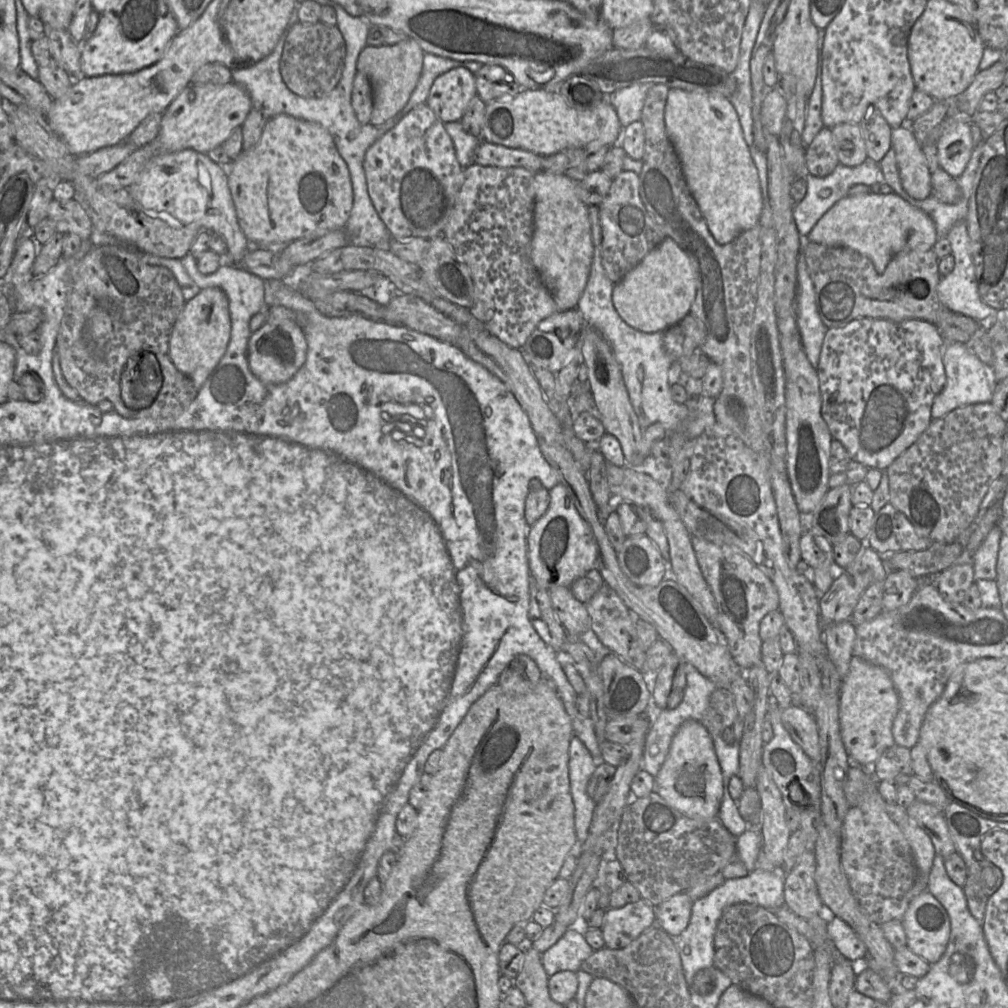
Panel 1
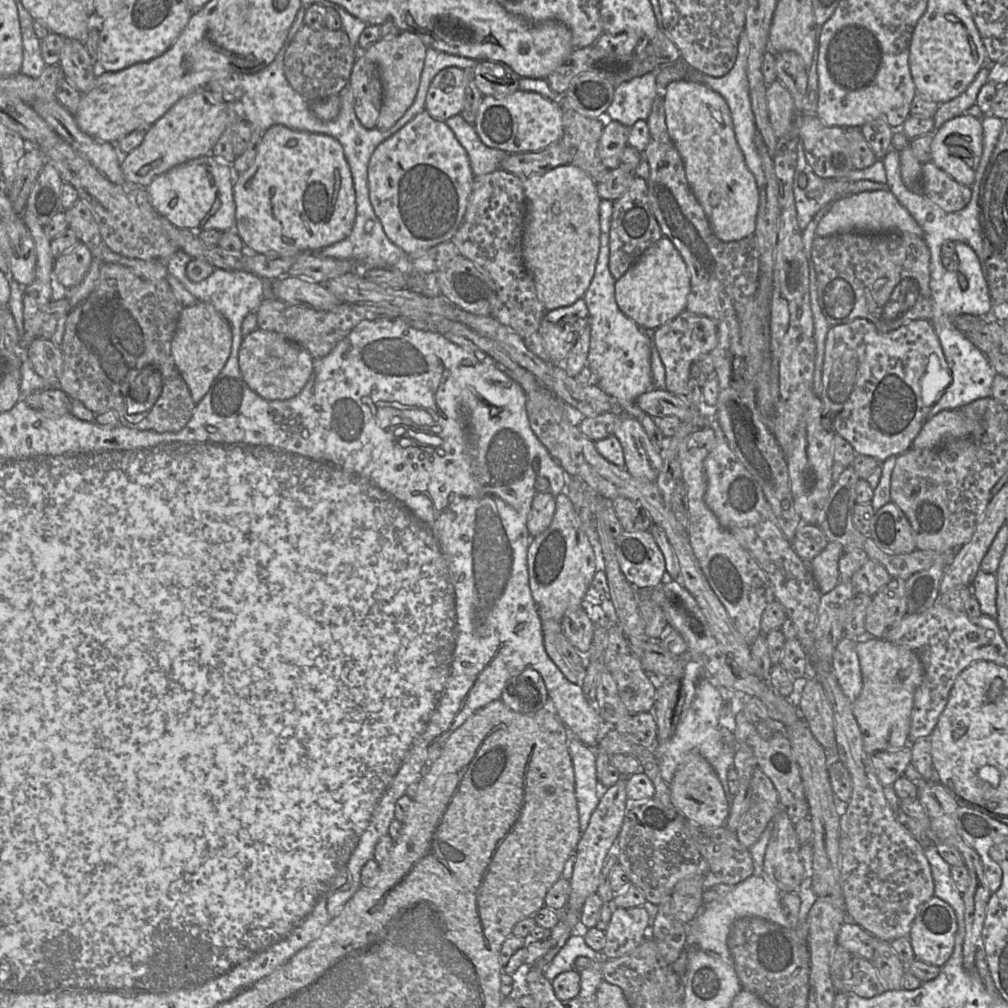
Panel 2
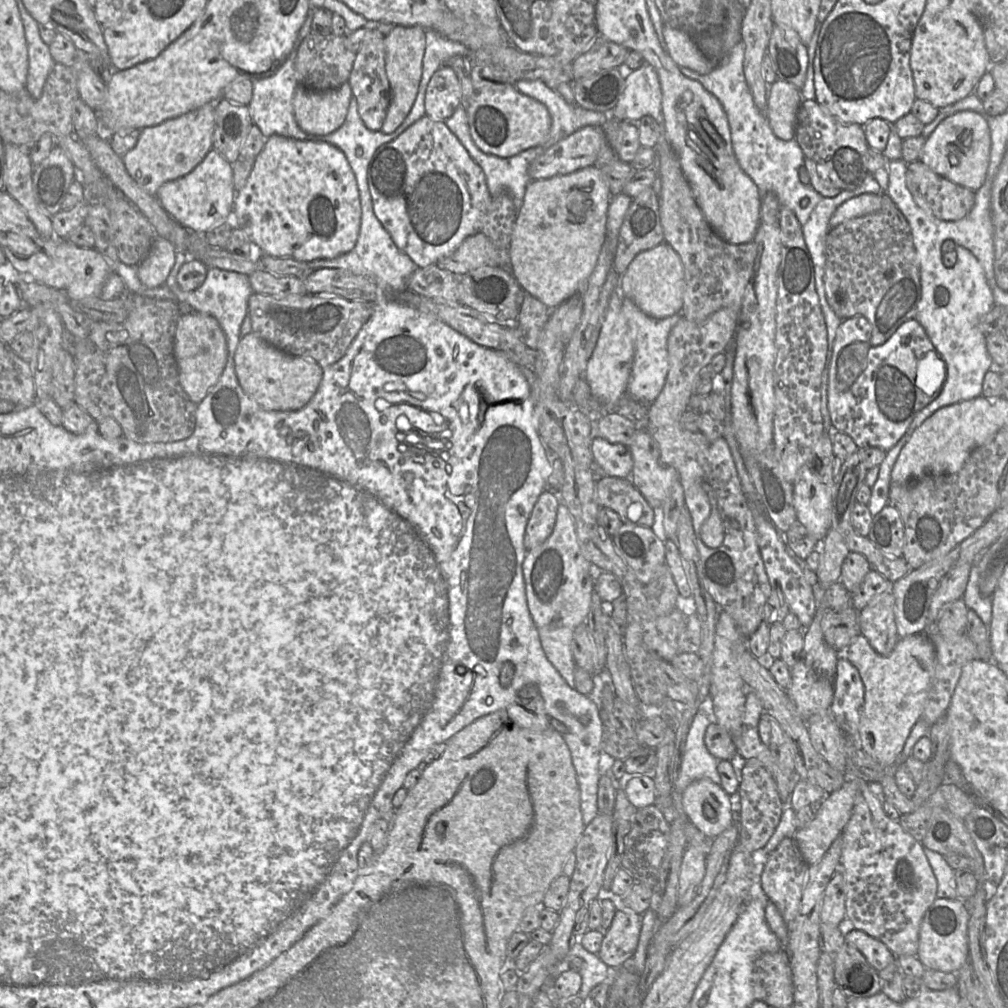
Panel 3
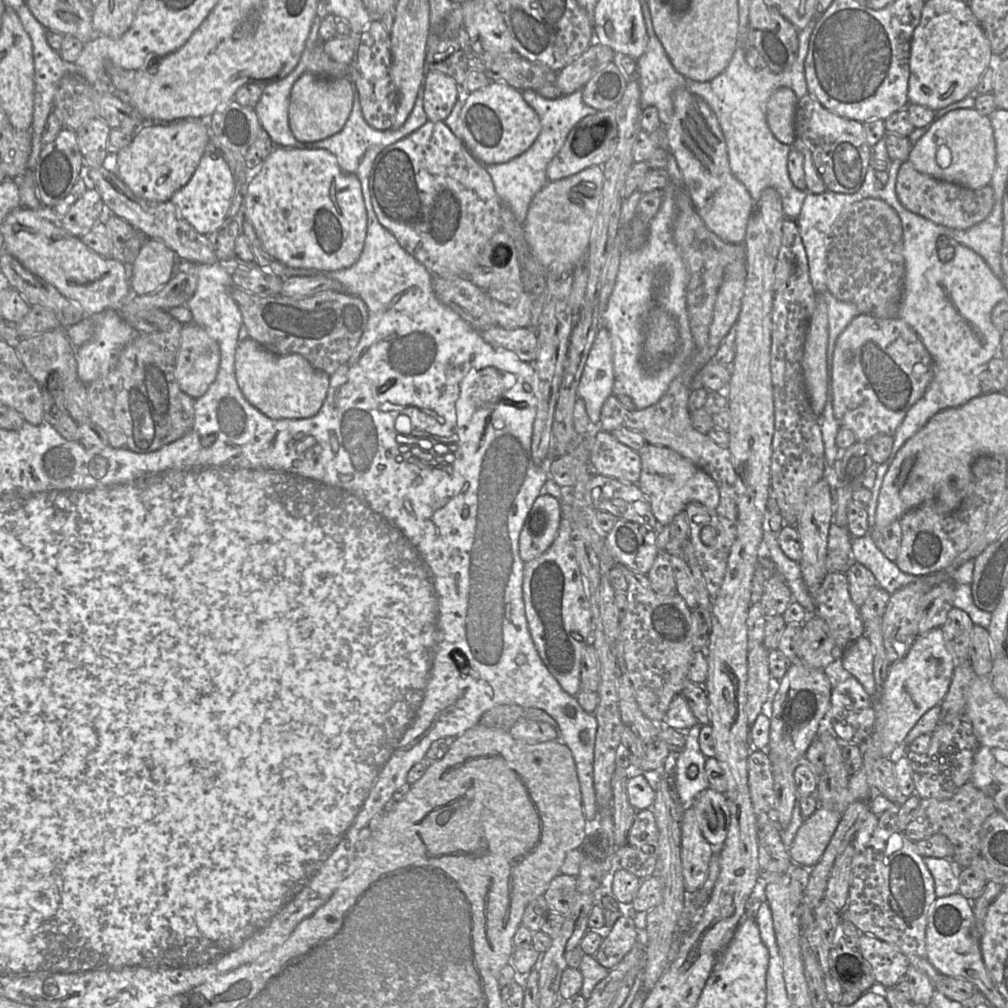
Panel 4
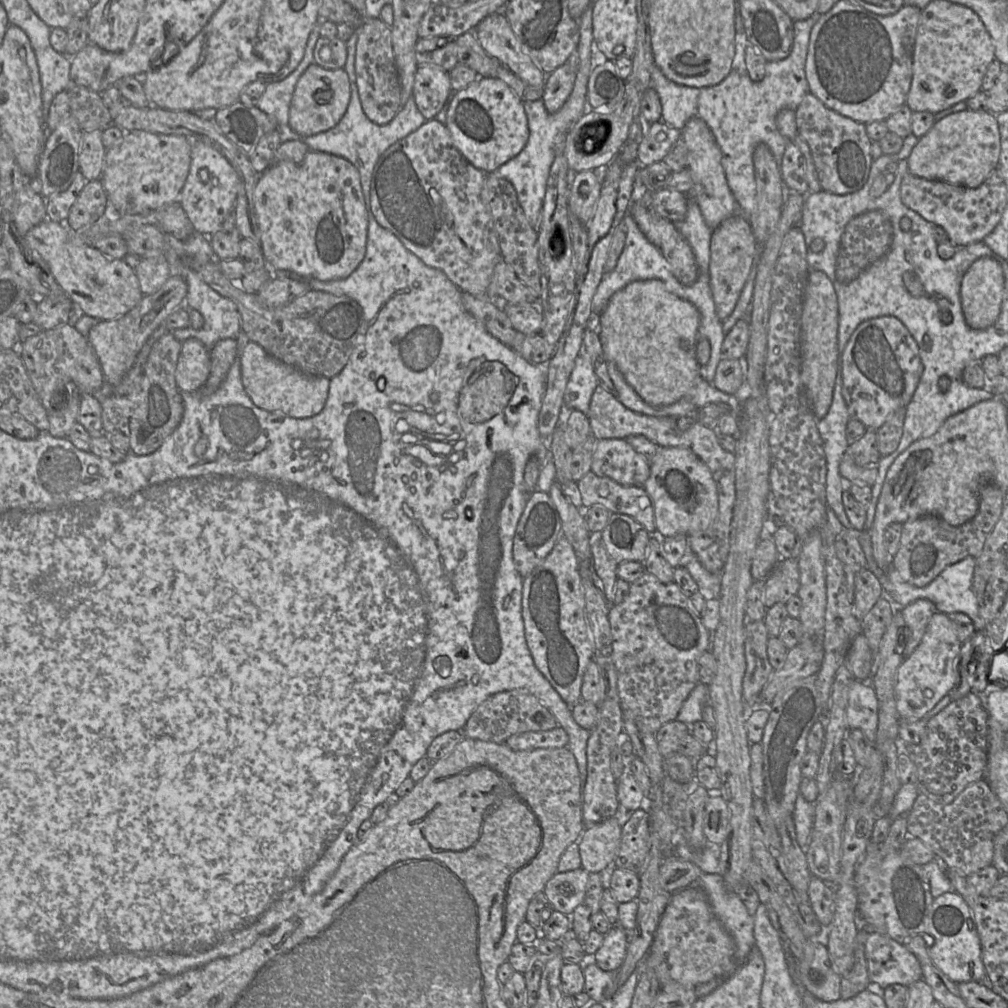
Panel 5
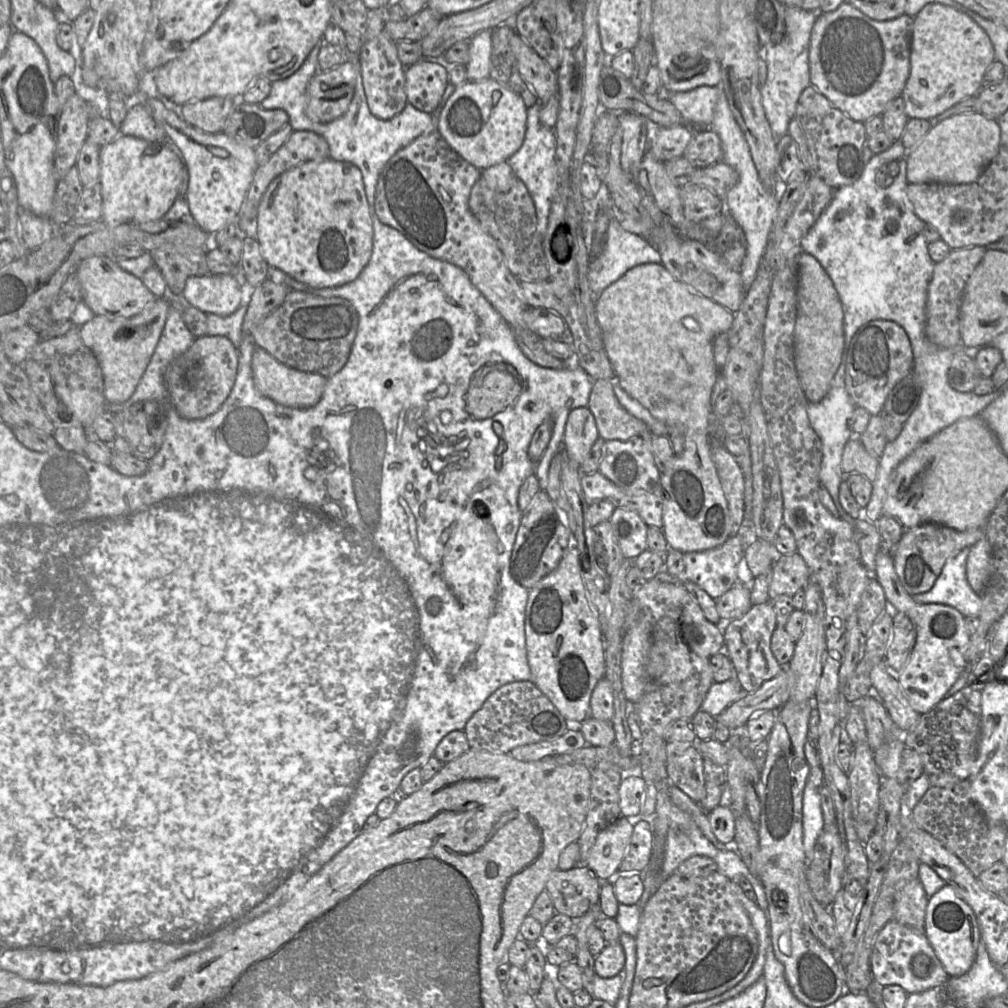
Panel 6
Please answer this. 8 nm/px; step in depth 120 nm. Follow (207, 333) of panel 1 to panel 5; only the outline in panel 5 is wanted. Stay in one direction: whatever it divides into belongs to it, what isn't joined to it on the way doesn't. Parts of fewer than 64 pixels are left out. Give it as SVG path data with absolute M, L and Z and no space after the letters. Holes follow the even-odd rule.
M189 338L181 343L175 371L176 384L180 391L196 392L204 386L210 374L209 350L195 338Z

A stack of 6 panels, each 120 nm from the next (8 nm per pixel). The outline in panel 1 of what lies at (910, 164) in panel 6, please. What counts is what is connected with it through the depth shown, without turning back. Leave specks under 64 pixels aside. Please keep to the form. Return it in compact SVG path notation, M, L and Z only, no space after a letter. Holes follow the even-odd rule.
M951 124L936 143L939 166L956 179L964 172L974 149L971 124Z

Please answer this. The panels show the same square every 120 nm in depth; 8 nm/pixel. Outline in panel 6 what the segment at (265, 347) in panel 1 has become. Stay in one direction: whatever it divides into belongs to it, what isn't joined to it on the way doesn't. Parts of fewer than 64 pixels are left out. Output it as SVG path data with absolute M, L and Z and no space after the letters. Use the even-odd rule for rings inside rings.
M258 346L253 351L251 366L256 389L263 396L282 406L310 408L317 405L323 396L327 378L290 368Z

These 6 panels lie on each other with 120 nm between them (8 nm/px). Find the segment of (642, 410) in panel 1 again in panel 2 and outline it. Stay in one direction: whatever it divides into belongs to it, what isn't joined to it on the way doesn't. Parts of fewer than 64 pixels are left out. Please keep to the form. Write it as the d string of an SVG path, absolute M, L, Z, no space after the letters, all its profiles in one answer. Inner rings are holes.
M601 199L600 250L592 282L583 299L587 305L588 324L591 328L588 367L592 372L592 384L616 402L618 411L640 420L647 414L637 405L637 398L654 390L651 371L651 338L619 308L615 299L615 280L609 269L609 231L613 201Z

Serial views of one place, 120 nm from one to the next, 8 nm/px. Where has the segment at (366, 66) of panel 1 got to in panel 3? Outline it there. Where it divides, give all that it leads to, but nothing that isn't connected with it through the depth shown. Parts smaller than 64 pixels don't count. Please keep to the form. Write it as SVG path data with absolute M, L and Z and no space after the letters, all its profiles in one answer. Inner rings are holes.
M395 25L384 38L385 70L391 87L391 101L381 131L393 133L409 114L419 89L426 49L426 30L420 26Z

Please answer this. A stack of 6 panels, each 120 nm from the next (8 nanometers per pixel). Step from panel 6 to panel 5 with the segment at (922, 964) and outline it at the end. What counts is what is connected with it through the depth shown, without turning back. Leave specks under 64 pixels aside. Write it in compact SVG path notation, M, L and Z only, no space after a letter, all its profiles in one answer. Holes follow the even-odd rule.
M870 932L865 943L865 957L870 981L883 989L891 984L909 986L922 979L915 955L887 935Z

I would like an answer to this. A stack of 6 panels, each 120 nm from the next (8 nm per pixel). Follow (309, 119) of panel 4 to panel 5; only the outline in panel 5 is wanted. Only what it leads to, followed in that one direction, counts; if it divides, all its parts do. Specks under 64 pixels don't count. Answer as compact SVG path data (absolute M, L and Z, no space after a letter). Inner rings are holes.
M312 63L299 77L290 103L289 126L302 136L311 136L335 127L344 116L351 98L348 75L343 68L325 69Z

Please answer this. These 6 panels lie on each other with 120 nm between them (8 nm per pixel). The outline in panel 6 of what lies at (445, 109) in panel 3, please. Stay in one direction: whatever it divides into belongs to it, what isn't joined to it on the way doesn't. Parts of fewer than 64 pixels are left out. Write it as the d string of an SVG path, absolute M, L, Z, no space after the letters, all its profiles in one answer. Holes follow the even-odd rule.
M421 60L406 67L407 102L417 110L432 114L449 83L448 67L441 60Z

